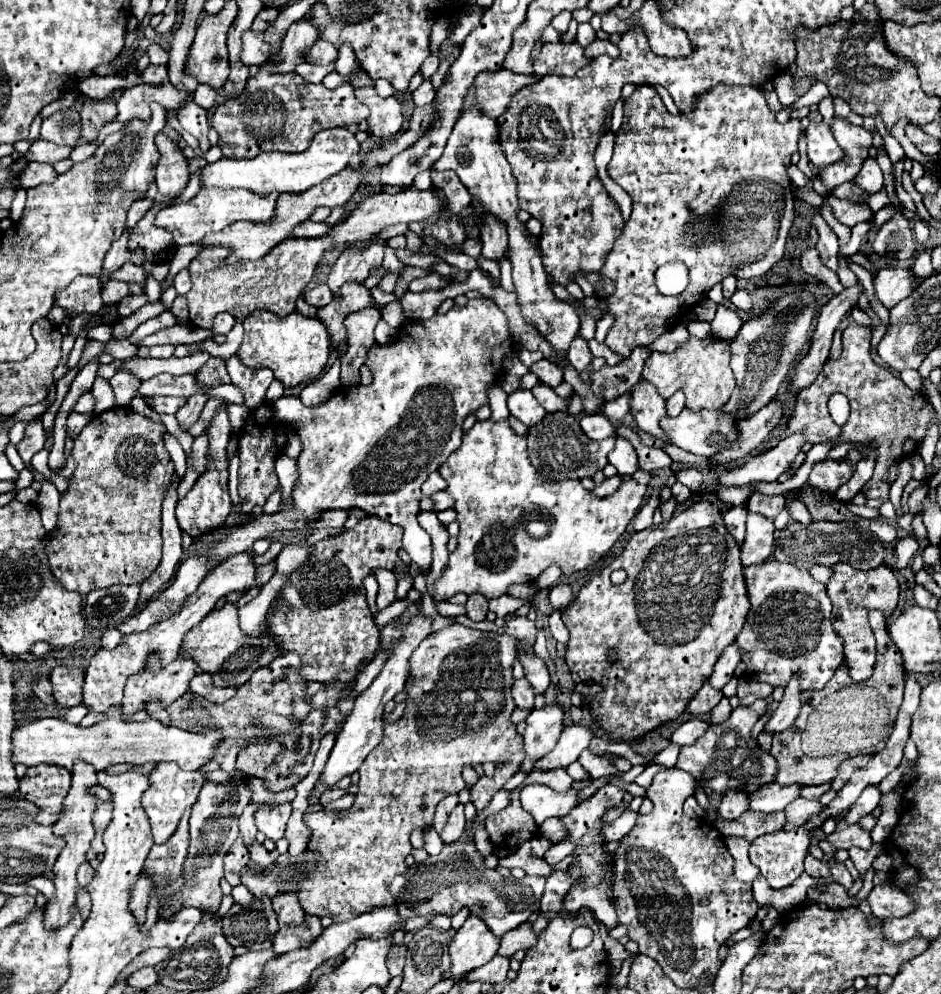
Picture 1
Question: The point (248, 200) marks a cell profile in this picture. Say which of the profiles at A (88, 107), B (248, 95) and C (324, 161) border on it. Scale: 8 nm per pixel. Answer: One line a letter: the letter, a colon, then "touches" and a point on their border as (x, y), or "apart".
A: apart
B: apart
C: touches (244, 188)

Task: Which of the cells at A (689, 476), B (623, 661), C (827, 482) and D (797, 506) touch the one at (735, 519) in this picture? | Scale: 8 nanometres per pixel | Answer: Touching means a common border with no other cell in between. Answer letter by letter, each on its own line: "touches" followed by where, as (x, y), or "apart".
A: apart
B: touches (729, 530)
C: apart
D: apart

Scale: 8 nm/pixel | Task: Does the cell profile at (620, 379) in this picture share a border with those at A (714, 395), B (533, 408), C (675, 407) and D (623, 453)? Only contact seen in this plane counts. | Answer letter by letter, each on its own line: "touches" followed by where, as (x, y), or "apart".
A: touches (644, 364)
B: apart
C: apart
D: apart

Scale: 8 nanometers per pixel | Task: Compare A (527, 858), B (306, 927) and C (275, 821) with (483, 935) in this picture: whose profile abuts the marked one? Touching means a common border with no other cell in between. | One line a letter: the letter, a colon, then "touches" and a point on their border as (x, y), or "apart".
A: apart
B: apart
C: apart

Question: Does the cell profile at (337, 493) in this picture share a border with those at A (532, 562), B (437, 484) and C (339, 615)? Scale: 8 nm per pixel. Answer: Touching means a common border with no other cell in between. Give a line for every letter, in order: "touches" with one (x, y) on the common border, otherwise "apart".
A: touches (452, 452)
B: touches (425, 480)
C: touches (389, 522)

